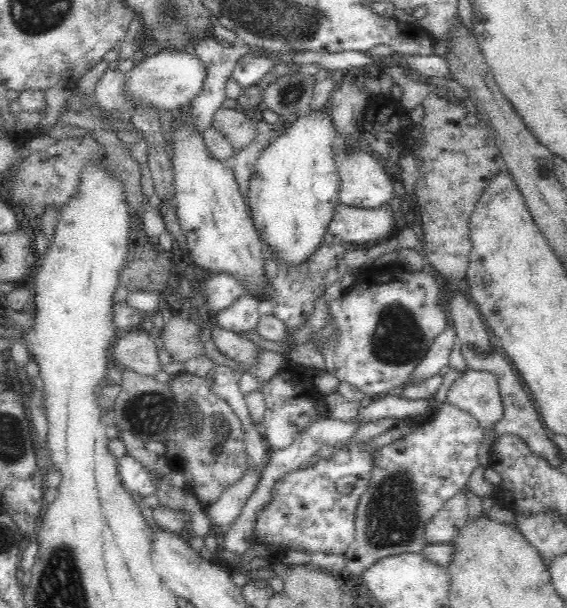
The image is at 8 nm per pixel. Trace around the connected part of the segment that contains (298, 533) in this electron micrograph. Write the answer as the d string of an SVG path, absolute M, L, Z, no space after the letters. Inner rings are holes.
M345 442L336 445L332 459L321 459L310 467L296 469L279 479L273 487L269 504L261 511L254 527L254 542L272 544L282 551L275 555L276 560L287 550L323 551L334 555L344 554L355 537L354 511L360 495L366 491L366 483L375 459L375 453L366 451L364 444L346 446ZM348 477L352 479L350 493L340 493L336 483Z

